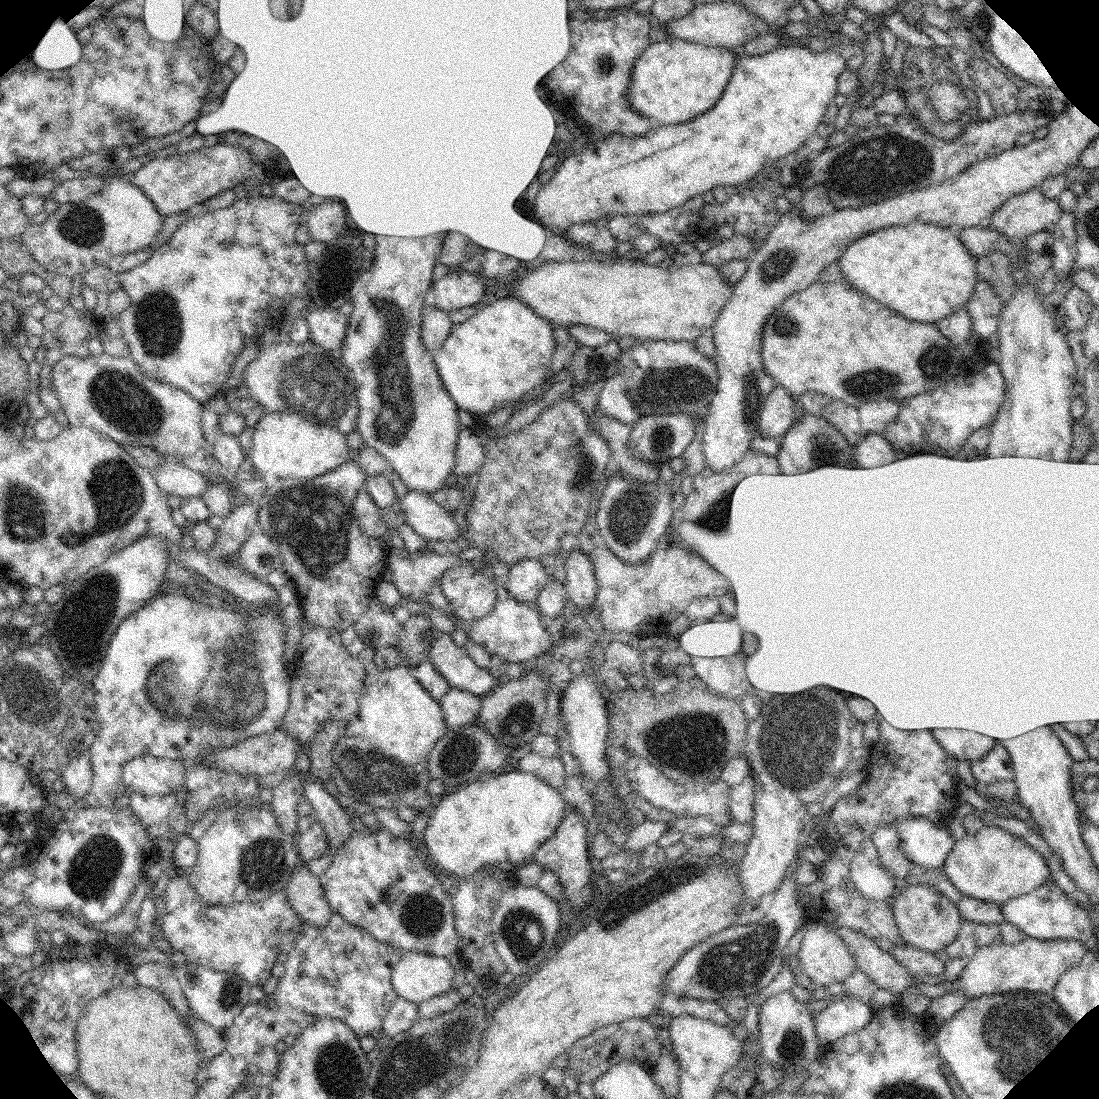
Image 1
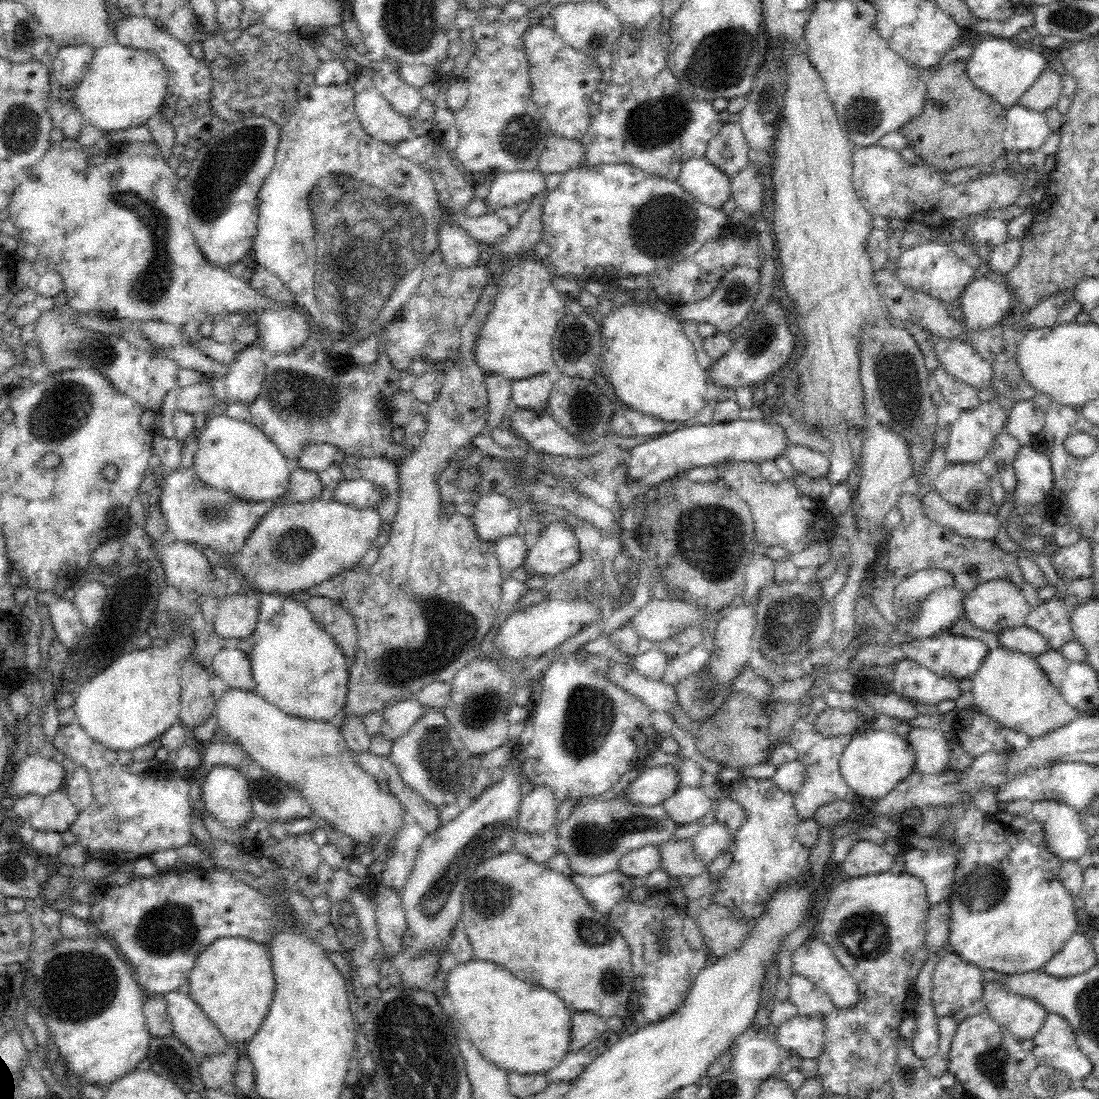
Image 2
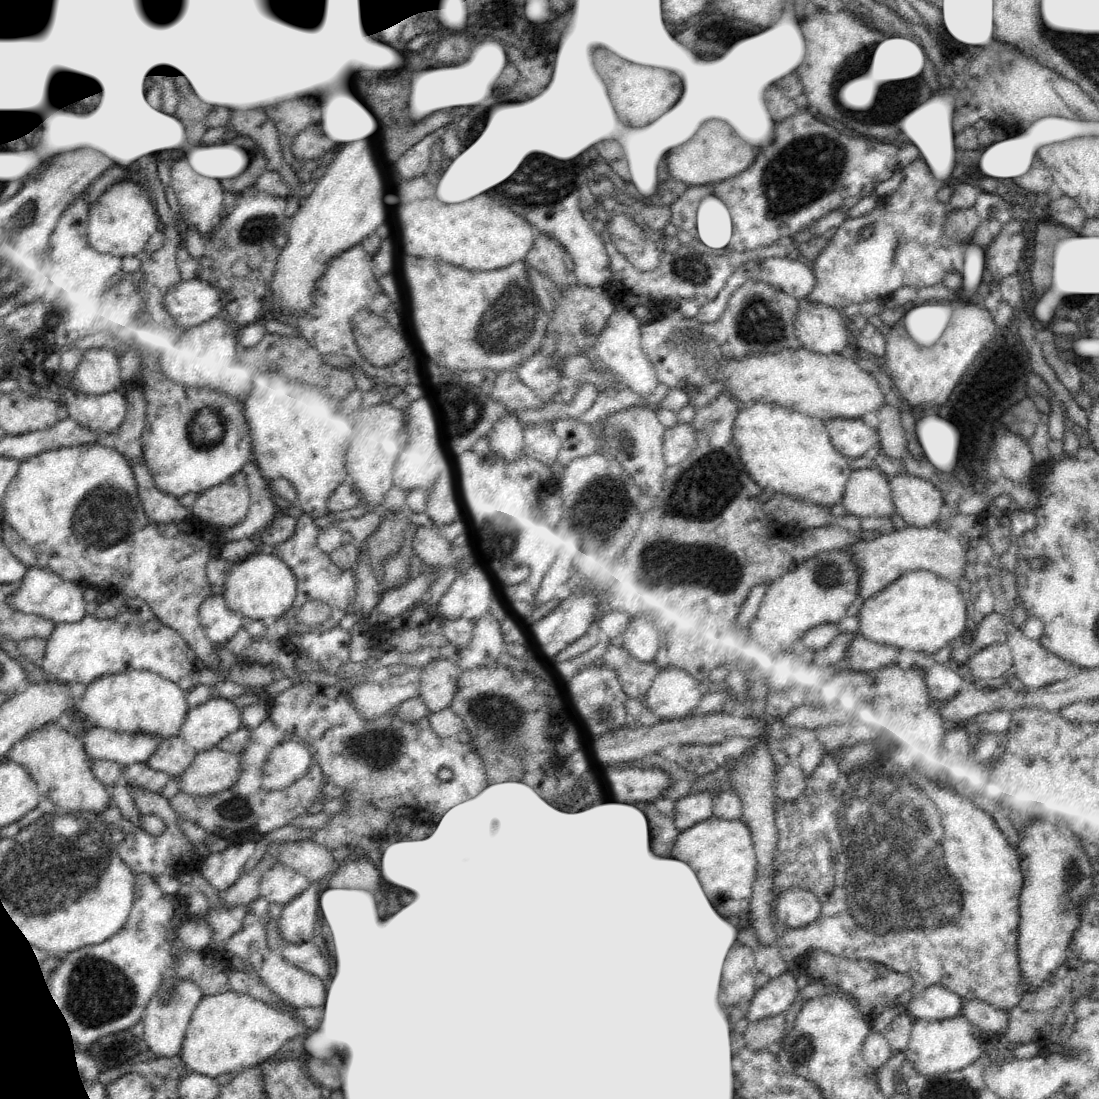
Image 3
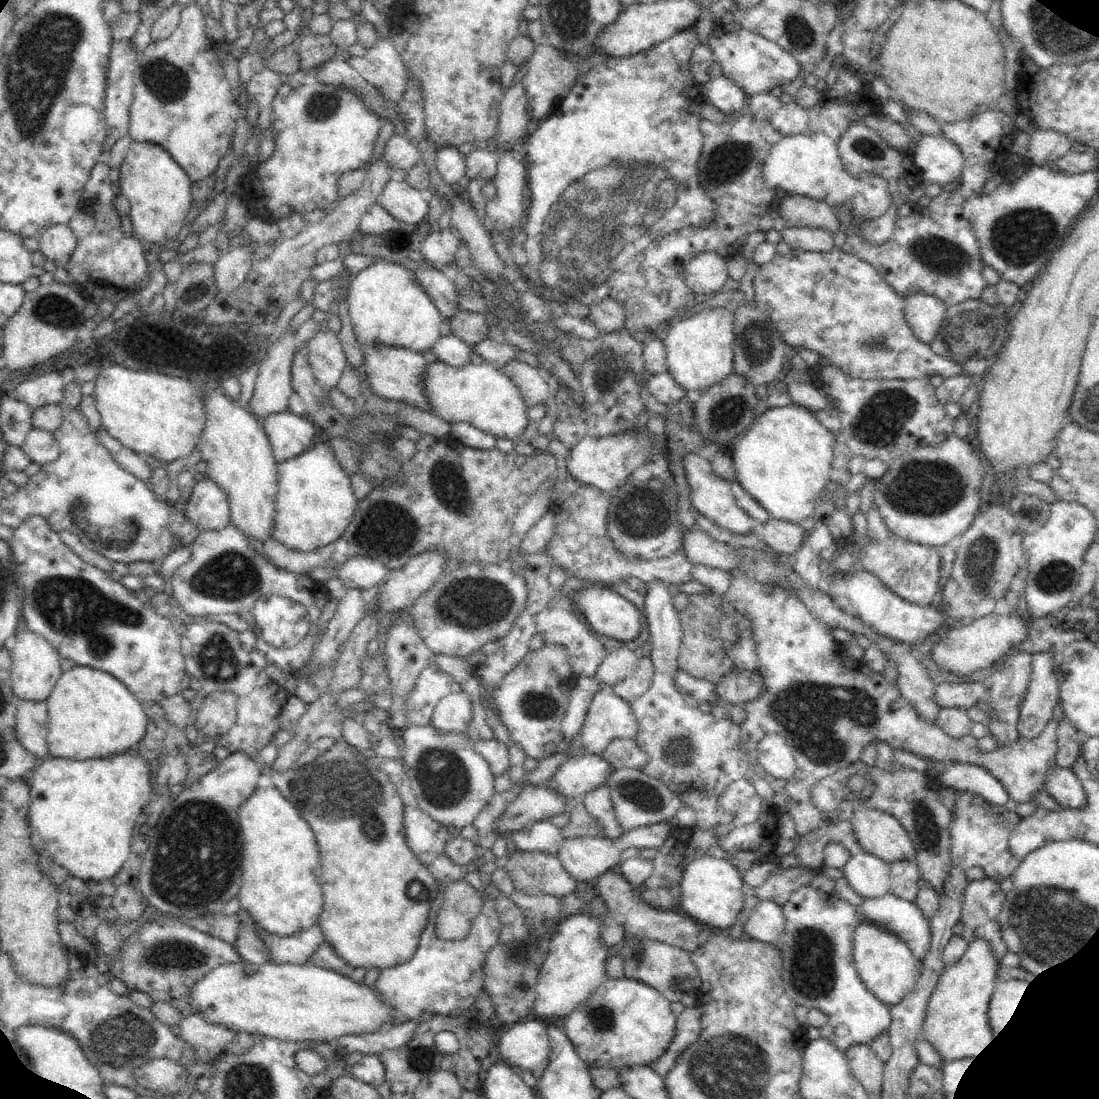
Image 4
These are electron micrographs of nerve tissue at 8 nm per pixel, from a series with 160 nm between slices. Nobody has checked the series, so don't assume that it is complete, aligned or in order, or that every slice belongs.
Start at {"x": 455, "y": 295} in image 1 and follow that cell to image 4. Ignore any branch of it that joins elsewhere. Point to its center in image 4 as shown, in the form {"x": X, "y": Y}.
{"x": 287, "y": 433}

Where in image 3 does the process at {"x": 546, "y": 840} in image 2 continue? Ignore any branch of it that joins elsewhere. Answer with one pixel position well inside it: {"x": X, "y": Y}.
{"x": 508, "y": 389}

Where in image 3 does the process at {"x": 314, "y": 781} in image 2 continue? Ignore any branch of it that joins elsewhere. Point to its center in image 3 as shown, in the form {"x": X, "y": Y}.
{"x": 829, "y": 387}

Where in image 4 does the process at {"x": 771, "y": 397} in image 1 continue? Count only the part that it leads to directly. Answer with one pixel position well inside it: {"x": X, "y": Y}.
{"x": 453, "y": 714}

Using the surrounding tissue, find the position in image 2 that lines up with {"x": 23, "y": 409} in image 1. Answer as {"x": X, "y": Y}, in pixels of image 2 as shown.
{"x": 22, "y": 275}

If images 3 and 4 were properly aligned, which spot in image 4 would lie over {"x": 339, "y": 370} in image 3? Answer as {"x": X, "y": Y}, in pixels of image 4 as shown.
{"x": 493, "y": 927}

